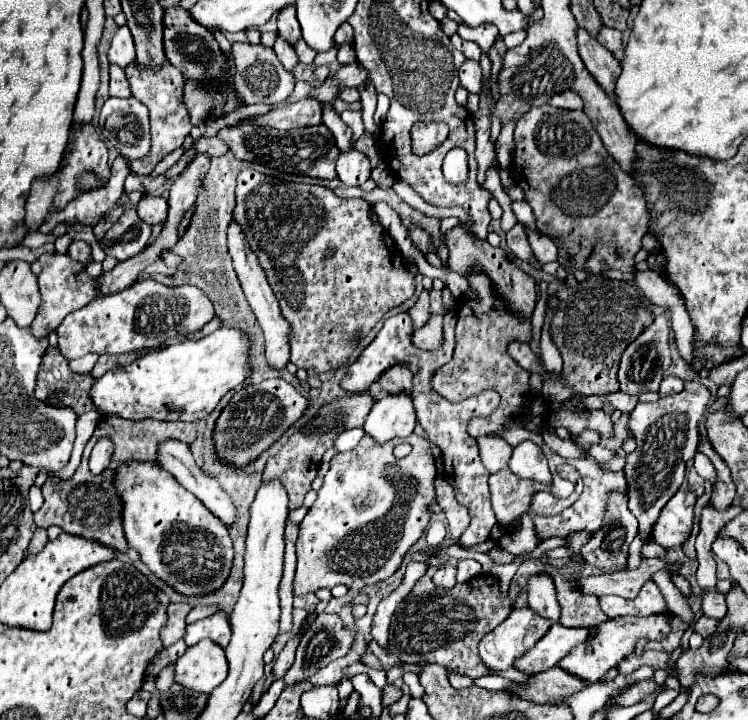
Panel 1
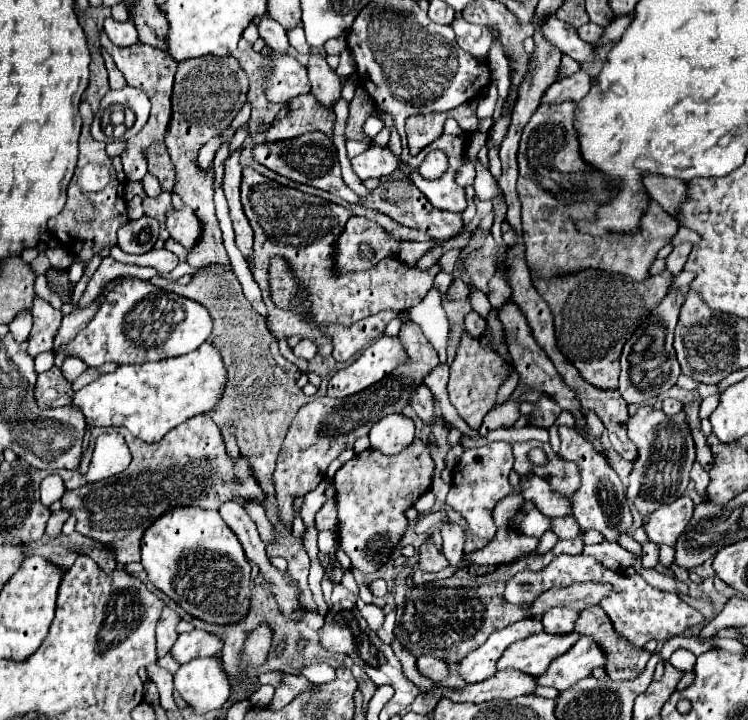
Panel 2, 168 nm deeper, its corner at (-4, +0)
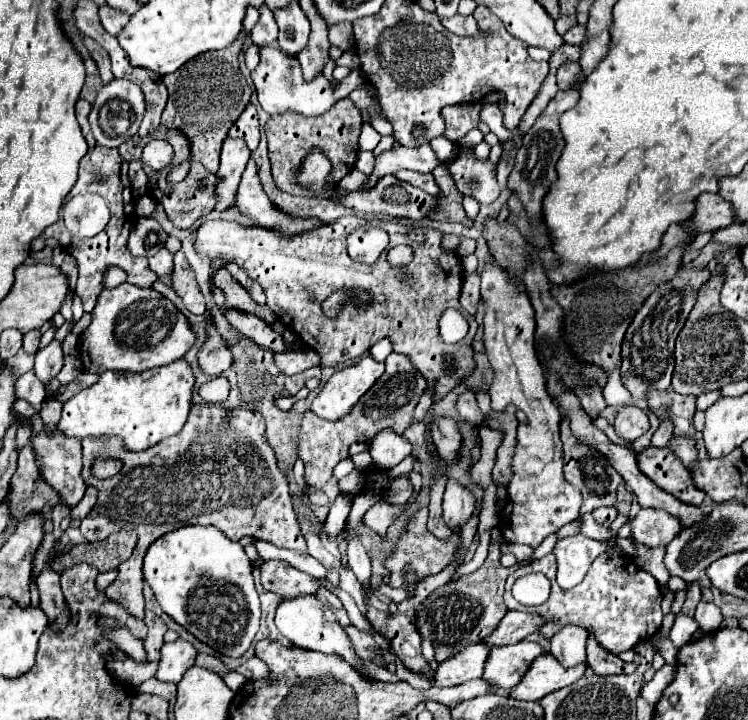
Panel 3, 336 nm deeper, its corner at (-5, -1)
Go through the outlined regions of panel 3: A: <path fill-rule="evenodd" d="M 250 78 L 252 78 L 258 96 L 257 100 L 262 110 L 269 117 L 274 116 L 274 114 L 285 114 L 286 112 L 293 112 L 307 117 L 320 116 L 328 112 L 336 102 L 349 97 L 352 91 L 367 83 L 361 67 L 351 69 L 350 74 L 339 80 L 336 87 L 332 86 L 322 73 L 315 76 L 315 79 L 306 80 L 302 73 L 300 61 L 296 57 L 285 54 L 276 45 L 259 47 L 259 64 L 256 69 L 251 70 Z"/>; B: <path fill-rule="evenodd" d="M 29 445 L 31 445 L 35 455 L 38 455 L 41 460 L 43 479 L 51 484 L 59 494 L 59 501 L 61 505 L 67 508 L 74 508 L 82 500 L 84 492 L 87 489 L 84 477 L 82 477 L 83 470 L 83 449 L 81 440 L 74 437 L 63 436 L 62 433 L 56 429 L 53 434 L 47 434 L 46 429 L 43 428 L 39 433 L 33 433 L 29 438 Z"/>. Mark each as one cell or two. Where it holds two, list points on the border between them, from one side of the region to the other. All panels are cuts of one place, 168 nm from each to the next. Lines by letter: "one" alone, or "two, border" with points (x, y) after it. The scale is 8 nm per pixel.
A: one
B: one

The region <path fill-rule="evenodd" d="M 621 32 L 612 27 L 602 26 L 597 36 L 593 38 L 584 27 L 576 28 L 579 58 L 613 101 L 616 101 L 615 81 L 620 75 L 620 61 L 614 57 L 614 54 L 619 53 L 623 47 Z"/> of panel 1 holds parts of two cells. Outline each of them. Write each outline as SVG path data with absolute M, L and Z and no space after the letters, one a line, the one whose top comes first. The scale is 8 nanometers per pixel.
M584 27L576 28L576 46L578 46L579 58L587 71L591 73L603 91L608 92L609 97L616 101L614 85L620 75L620 61L614 57L614 53L591 37Z
M602 26L599 33L594 37L598 43L601 43L603 47L606 47L611 53L619 53L621 51L622 44L622 31L612 29L612 27Z

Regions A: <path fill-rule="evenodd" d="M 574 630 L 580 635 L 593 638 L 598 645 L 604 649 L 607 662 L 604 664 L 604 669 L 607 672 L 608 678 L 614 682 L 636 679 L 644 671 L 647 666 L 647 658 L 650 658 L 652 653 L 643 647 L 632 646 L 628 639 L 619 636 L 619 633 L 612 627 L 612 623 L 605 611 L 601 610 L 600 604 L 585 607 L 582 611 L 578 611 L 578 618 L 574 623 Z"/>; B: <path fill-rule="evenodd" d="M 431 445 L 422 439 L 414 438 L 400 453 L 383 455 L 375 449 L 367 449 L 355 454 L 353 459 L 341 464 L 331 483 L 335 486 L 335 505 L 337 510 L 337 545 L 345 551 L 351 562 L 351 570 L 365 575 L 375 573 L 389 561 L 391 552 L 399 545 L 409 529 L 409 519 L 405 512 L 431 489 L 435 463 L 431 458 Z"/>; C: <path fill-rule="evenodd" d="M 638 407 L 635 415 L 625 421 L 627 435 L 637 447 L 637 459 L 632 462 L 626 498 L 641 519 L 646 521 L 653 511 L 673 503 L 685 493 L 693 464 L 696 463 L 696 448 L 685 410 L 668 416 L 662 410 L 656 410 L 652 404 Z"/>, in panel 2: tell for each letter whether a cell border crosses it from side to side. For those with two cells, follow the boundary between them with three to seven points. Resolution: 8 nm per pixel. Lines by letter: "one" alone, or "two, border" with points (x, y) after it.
A: one
B: one
C: one

